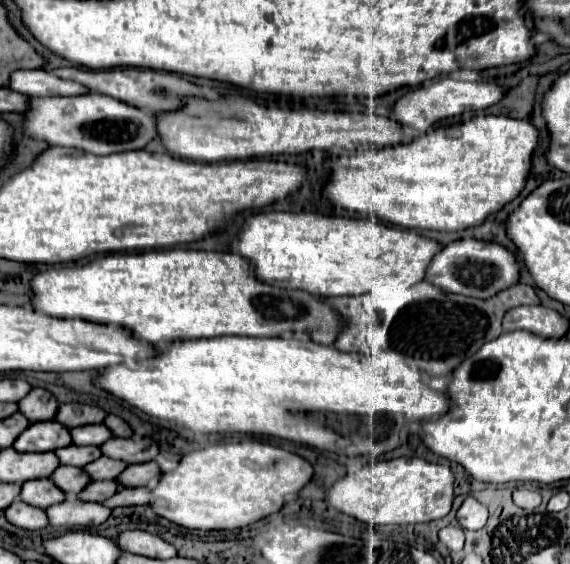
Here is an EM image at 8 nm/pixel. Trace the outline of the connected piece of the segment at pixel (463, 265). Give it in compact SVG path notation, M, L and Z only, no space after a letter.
M462 238L462 240L448 242L446 246L440 248L440 252L432 256L426 268L424 280L452 294L466 294L472 298L490 298L494 296L494 292L500 292L502 288L516 284L518 276L520 276L520 266L512 252L508 252L500 244Z

